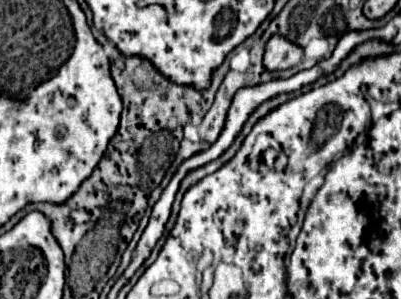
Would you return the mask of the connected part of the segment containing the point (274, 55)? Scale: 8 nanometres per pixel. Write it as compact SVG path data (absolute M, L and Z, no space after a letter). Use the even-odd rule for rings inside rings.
M273 34L267 44L265 44L265 54L263 54L263 66L273 72L273 70L285 70L295 64L299 64L305 56L305 50L291 40L287 40L281 34Z

